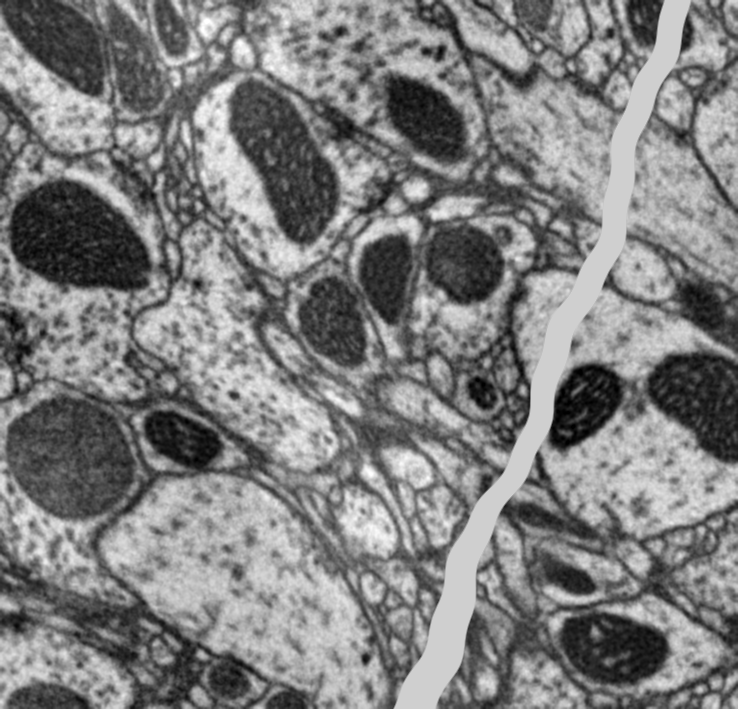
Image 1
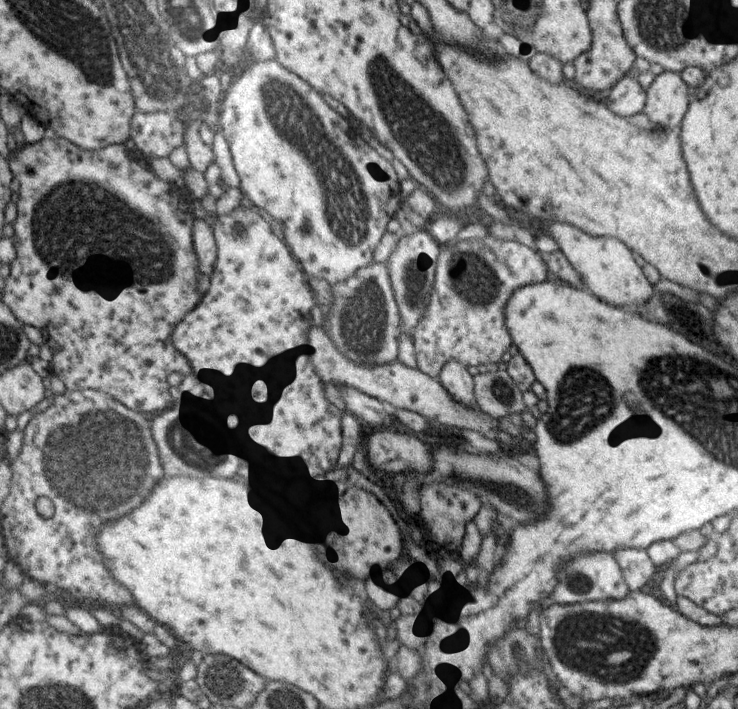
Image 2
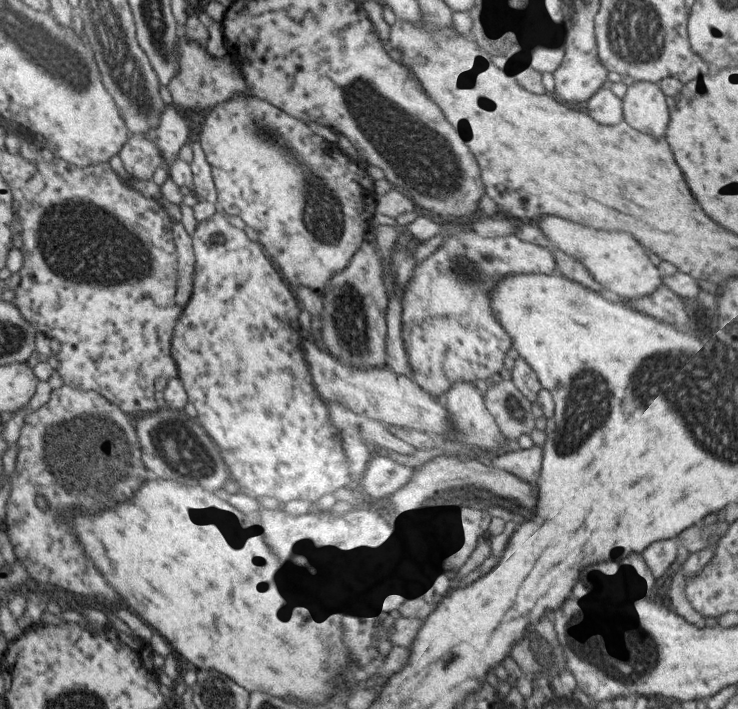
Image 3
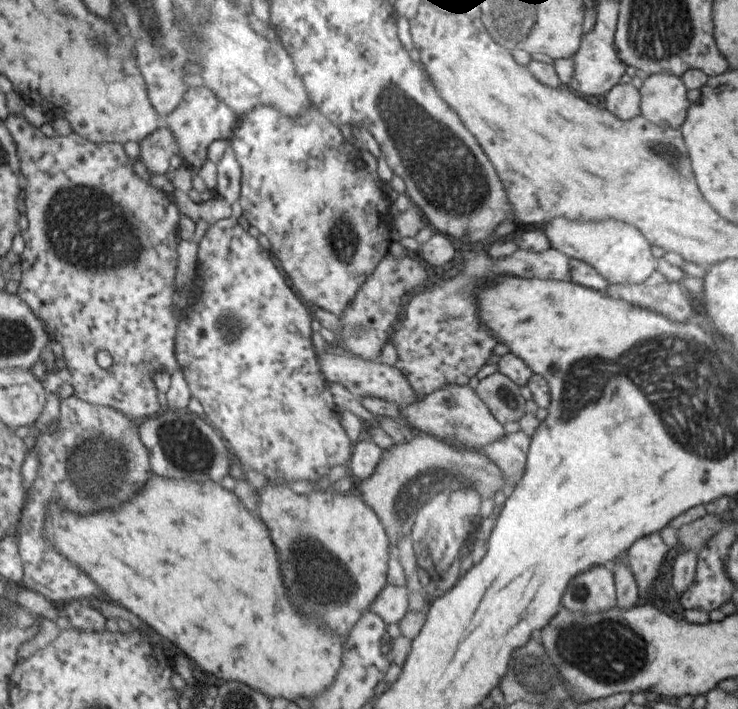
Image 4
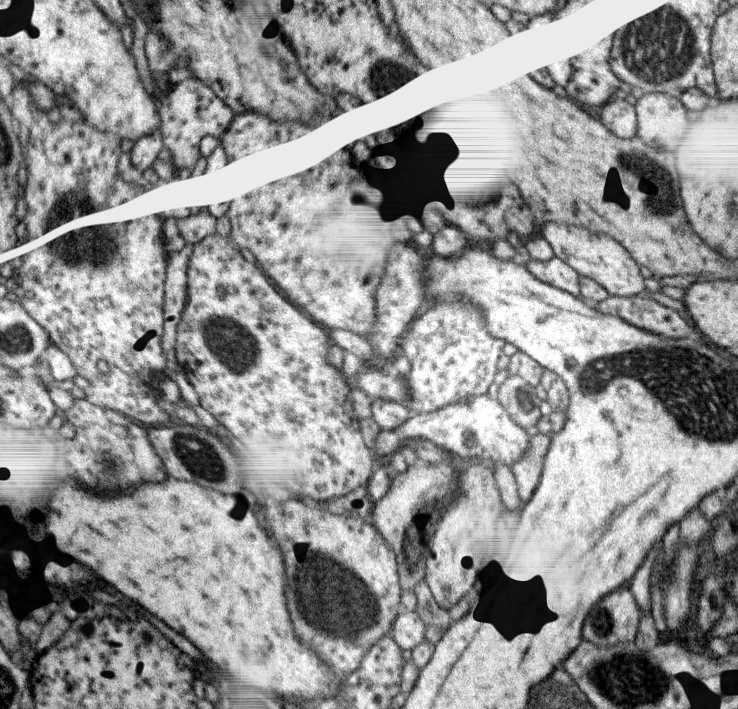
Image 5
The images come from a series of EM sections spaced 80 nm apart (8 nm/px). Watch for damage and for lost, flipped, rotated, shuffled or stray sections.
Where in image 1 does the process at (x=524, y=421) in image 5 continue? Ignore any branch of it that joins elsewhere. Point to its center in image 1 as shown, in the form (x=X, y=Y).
(x=476, y=396)

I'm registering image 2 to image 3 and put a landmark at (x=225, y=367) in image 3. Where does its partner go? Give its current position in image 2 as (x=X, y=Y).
(x=240, y=357)

